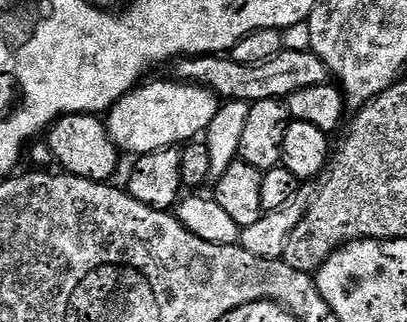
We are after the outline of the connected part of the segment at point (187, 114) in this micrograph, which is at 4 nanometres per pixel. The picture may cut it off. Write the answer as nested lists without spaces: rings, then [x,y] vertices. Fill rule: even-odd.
[[[143,82],[129,91],[110,108],[104,119],[119,152],[126,154],[127,151],[130,157],[197,140],[212,125],[212,117],[216,117],[220,106],[220,100],[213,91],[197,87],[195,83],[150,82]]]

